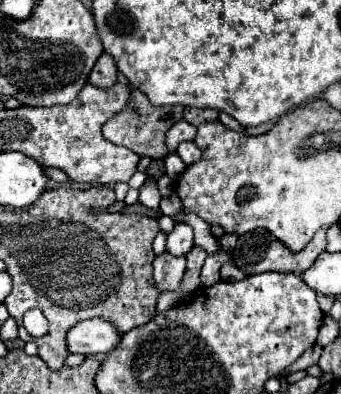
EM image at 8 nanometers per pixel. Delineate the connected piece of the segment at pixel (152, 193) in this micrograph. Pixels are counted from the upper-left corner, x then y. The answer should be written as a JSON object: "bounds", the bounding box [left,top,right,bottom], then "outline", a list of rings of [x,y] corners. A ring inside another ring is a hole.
{"bounds":[139,184,162,212],"outline":[[[147,184],[139,190],[139,202],[156,212],[160,212],[159,203],[162,195],[159,191],[158,184]]]}

